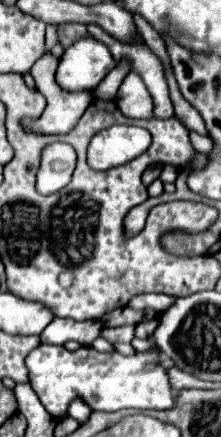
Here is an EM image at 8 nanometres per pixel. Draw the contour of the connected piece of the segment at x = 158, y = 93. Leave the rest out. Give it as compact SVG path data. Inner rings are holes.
M89 24L87 30L95 40L107 44L109 52L113 52L113 56L115 56L115 62L121 62L125 58L131 62L131 70L139 72L139 76L143 78L143 82L153 98L153 116L155 118L171 118L173 104L169 100L169 88L165 82L165 74L163 74L163 66L161 66L159 58L147 46L117 42L115 38L105 34L95 24Z

